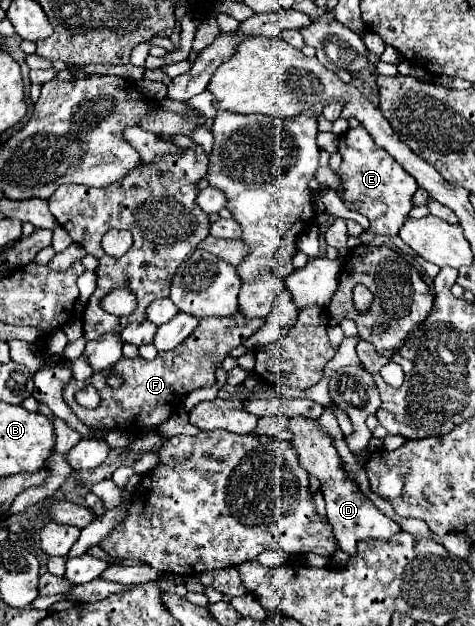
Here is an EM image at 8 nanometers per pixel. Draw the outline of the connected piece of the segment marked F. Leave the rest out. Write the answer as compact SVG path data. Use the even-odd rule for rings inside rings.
M240 314L230 318L202 318L196 330L174 350L158 352L158 356L150 362L144 358L120 358L108 372L104 370L94 374L88 382L72 380L64 390L64 398L72 412L94 432L94 436L98 436L100 428L108 428L106 424L110 424L110 428L120 428L122 432L130 432L130 436L138 438L146 432L146 428L166 422L180 408L180 398L184 398L188 392L216 384L214 372L222 366L228 352L248 340L262 324L264 320L244 320ZM110 376L120 376L124 380L122 386L110 388L106 382ZM80 386L94 386L98 390L98 408L90 410L76 402L76 392Z

